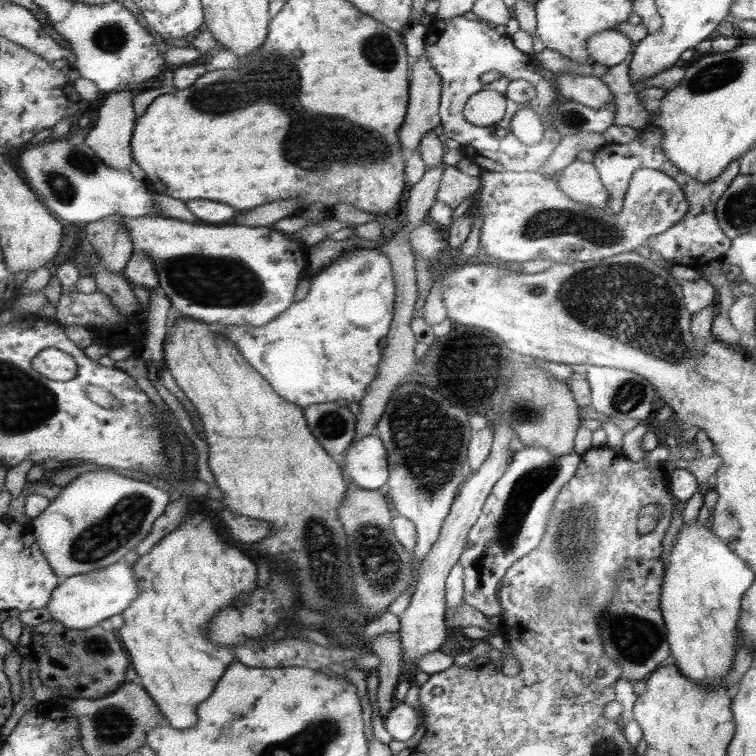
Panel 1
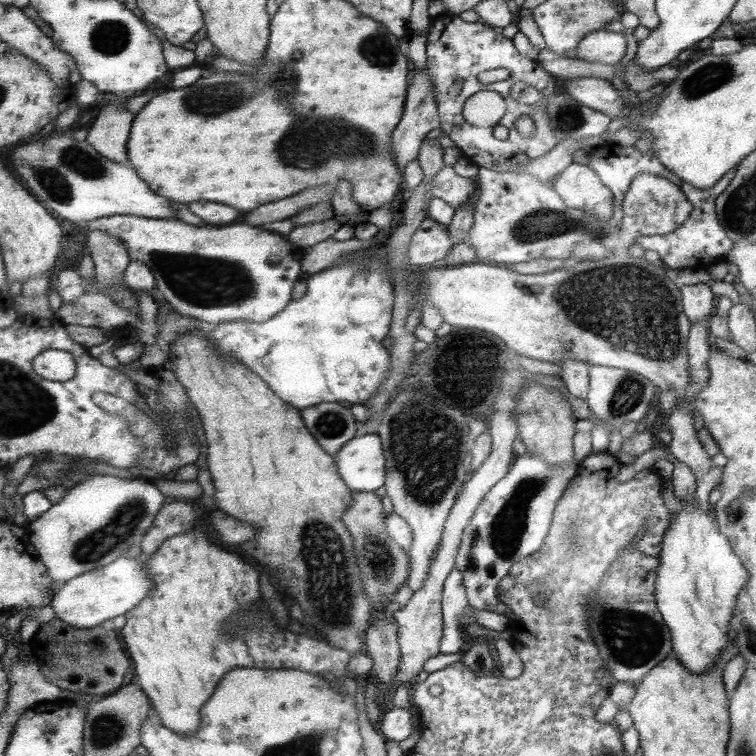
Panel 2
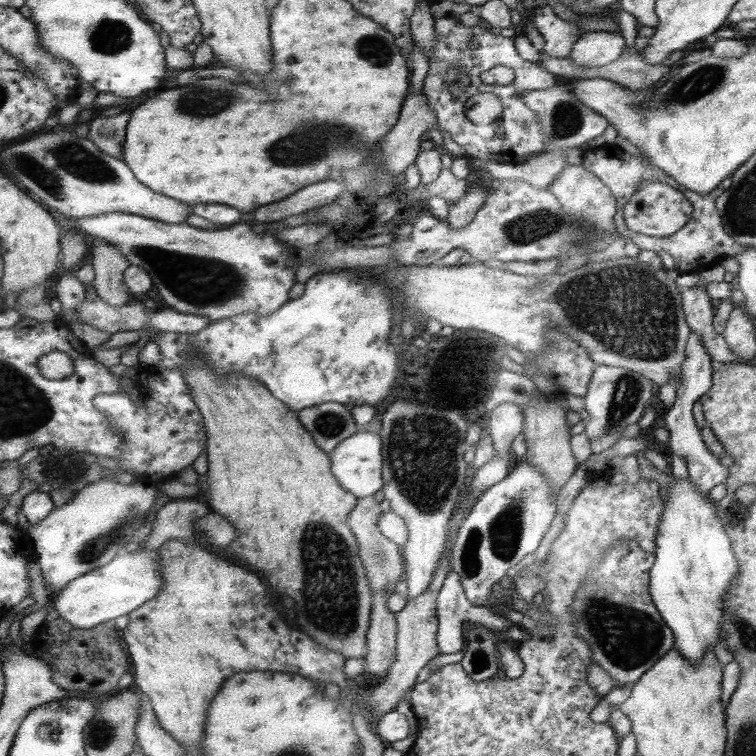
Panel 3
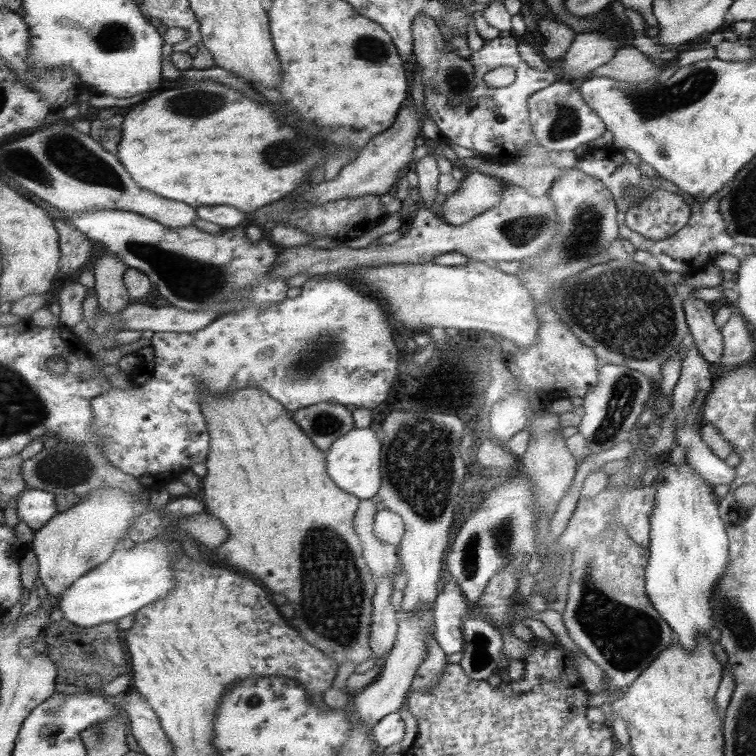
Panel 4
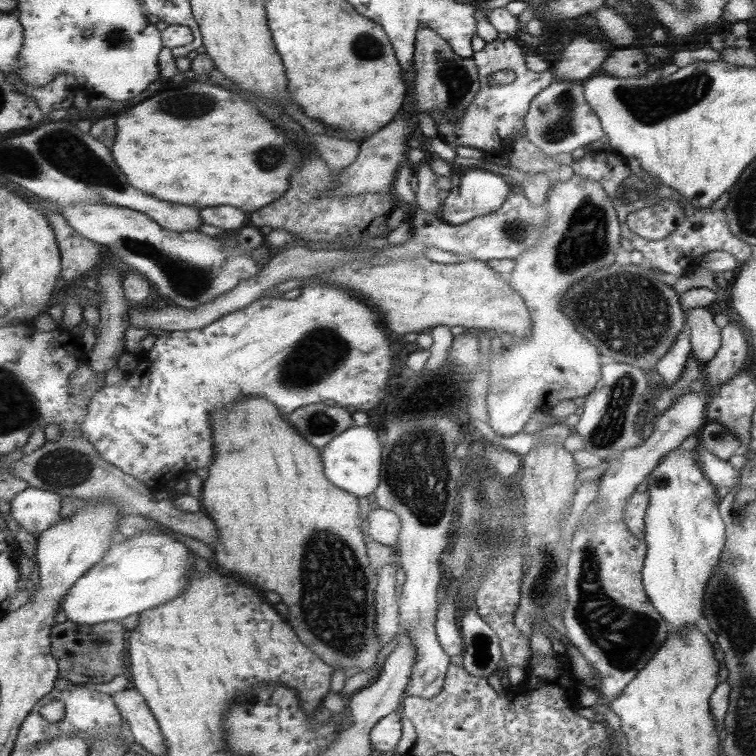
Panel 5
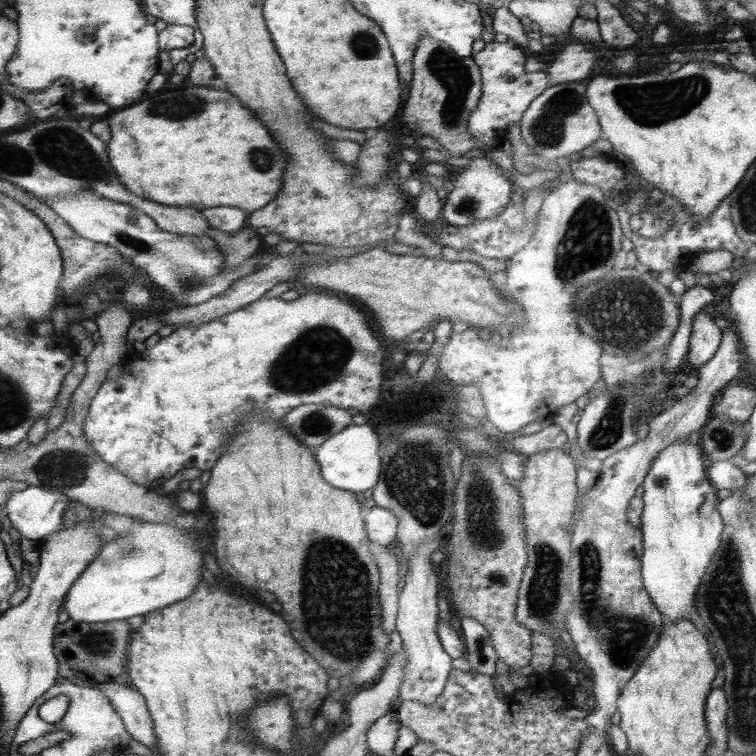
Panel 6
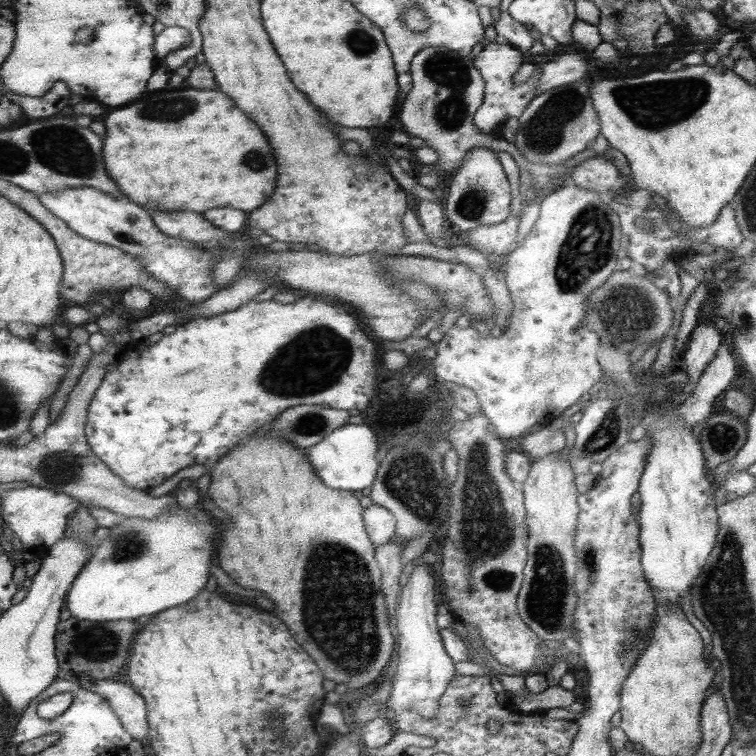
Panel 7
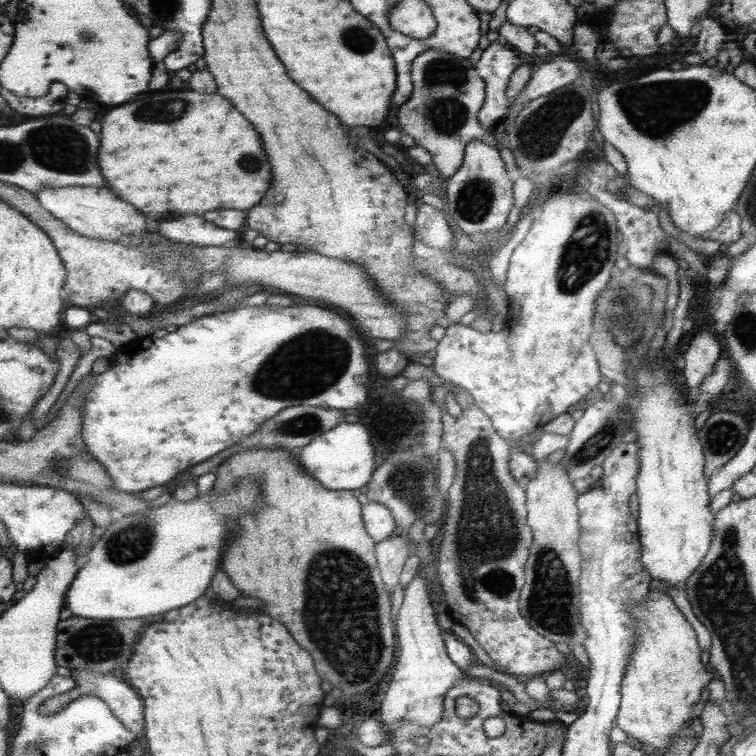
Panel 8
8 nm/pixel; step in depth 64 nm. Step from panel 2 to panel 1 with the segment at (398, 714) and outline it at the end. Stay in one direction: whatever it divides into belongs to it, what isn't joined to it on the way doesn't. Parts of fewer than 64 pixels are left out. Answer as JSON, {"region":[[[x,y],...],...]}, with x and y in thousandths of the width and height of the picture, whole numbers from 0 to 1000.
{"region":[[[525,930],[524,935],[507,951],[512,968],[526,981],[538,981],[552,971],[557,958],[554,944],[538,930]]]}

